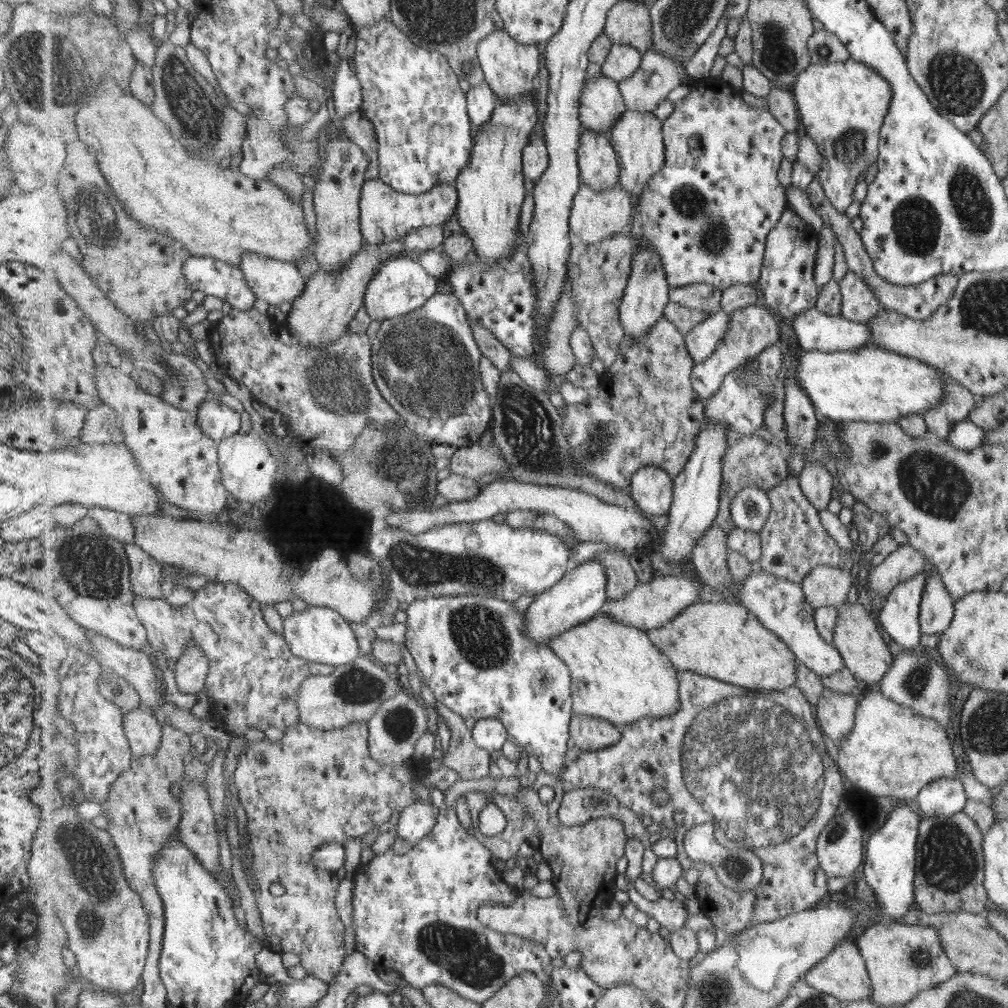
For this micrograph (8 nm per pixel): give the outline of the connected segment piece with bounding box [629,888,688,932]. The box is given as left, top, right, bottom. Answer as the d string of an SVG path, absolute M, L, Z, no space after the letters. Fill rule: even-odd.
M634 888L629 890L629 898L638 906L640 911L645 912L651 918L655 918L669 932L675 932L675 930L684 927L688 912L683 907L683 902L677 899L667 900L663 898L656 901L647 900L647 898L643 898L643 894L639 894Z

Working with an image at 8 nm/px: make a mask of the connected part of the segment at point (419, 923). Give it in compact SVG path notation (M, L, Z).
M454 807L446 808L439 812L437 824L434 826L433 831L429 833L419 843L412 845L412 849L405 854L395 854L393 848L387 849L381 855L374 855L368 864L361 865L353 878L353 894L354 894L354 910L353 919L355 919L355 931L357 931L357 948L359 953L368 956L370 960L376 964L379 971L388 970L401 970L403 976L411 983L411 986L424 990L429 985L445 985L466 999L473 1000L479 1004L483 1004L501 988L505 987L511 979L515 976L522 975L523 972L534 971L537 974L543 975L549 968L554 965L551 955L541 943L528 939L524 936L519 936L513 933L500 933L495 931L490 926L487 927L479 920L478 912L481 906L485 905L485 900L491 896L491 890L495 886L495 878L499 878L499 871L495 870L491 865L491 857L494 853L490 847L483 846L479 840L476 840L472 835L467 834L466 828L461 824L458 819L458 814L455 812Z

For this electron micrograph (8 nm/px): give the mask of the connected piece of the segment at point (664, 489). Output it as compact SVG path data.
M659 465L639 468L630 484L631 494L642 511L653 517L663 517L674 503L674 477Z

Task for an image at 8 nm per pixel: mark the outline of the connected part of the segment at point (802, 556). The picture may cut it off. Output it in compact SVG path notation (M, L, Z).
M789 476L787 480L783 480L775 488L771 488L768 493L769 499L771 499L771 514L769 514L769 520L765 522L763 531L760 533L762 538L762 559L758 563L760 568L779 578L789 579L796 583L802 583L807 575L815 570L815 567L823 565L840 566L845 567L847 571L853 568L853 554L851 554L851 551L847 552L846 549L842 549L823 526L819 514L820 510L815 508L815 505L805 496L800 478Z

